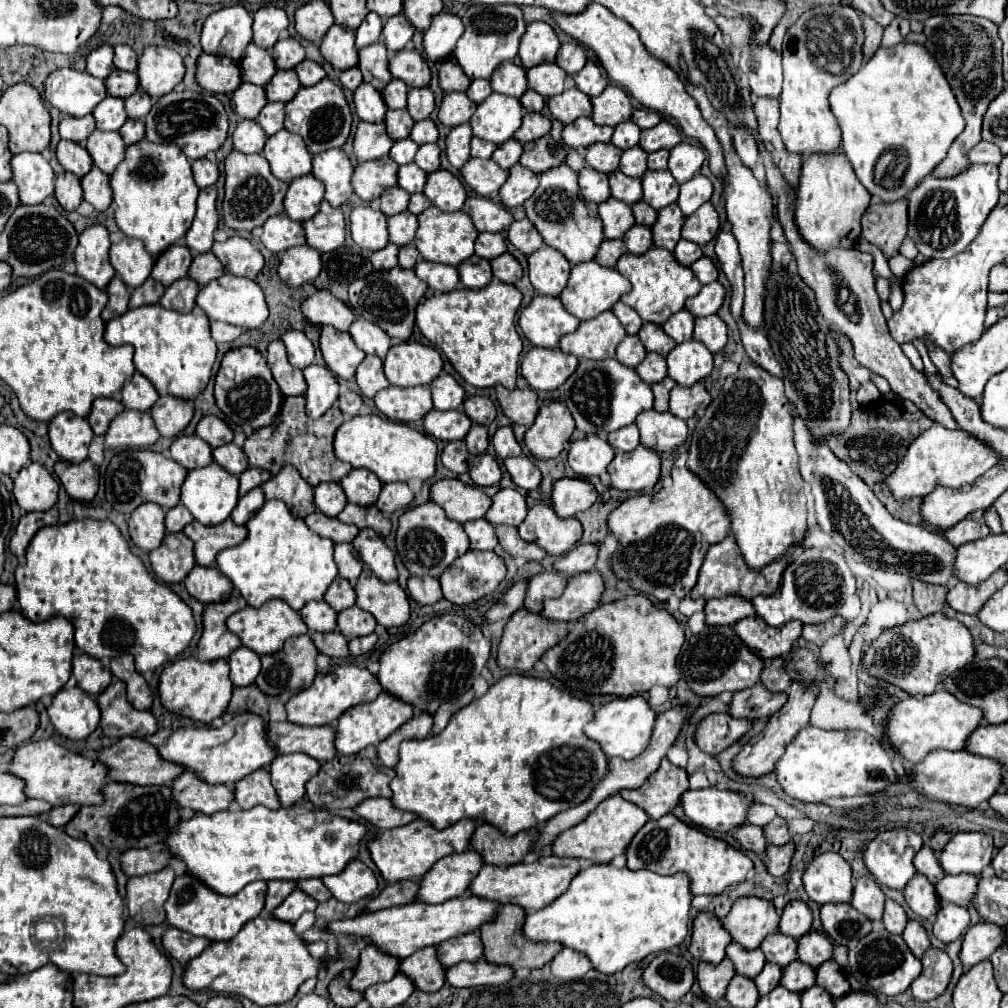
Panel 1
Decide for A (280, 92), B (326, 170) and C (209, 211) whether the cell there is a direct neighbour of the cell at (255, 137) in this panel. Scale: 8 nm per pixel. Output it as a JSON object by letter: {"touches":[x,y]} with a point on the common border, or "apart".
{"A":"apart","B":"apart","C":"apart"}

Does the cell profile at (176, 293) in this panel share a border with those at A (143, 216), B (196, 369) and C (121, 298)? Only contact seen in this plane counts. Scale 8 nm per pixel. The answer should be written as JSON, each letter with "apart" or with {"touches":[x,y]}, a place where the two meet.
{"A":"apart","B":{"touches":[172,308]},"C":"apart"}

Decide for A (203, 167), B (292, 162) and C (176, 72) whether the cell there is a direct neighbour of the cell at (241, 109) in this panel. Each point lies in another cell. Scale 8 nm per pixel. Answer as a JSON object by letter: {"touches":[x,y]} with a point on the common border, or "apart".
{"A":"apart","B":"apart","C":"apart"}

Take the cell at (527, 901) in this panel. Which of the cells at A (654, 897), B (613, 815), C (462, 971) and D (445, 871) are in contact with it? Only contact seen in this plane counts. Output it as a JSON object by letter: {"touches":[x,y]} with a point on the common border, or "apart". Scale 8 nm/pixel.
{"A":{"touches":[558,896]},"B":{"touches":[566,856]},"C":"apart","D":{"touches":[473,877]}}

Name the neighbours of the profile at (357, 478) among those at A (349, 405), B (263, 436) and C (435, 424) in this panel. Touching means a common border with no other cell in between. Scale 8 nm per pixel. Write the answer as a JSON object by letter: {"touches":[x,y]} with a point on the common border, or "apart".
{"A":"apart","B":{"touches":[346,474]},"C":"apart"}

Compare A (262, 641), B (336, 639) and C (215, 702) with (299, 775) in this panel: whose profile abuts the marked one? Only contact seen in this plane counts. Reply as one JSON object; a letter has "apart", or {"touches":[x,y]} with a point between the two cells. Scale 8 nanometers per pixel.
{"A":"apart","B":"apart","C":"apart"}

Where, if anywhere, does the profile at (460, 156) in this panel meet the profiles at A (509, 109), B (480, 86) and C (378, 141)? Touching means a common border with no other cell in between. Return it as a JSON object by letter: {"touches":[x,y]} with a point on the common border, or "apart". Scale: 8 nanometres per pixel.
{"A":{"touches":[471,128]},"B":"apart","C":"apart"}

